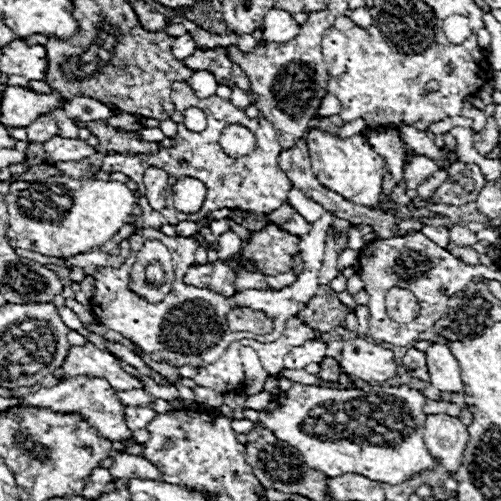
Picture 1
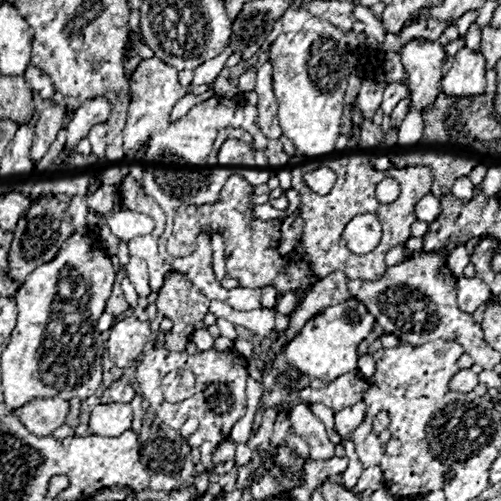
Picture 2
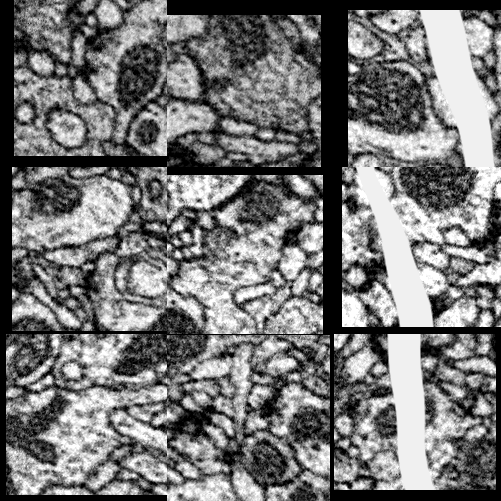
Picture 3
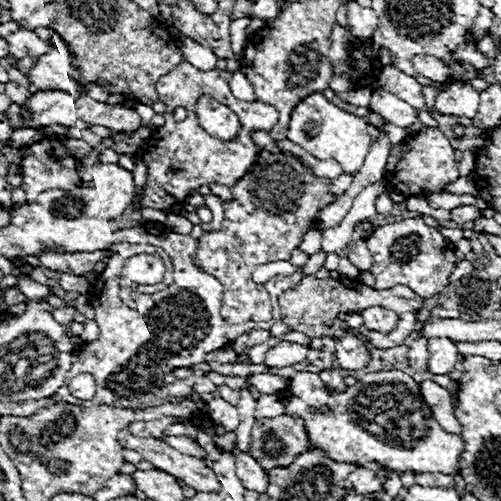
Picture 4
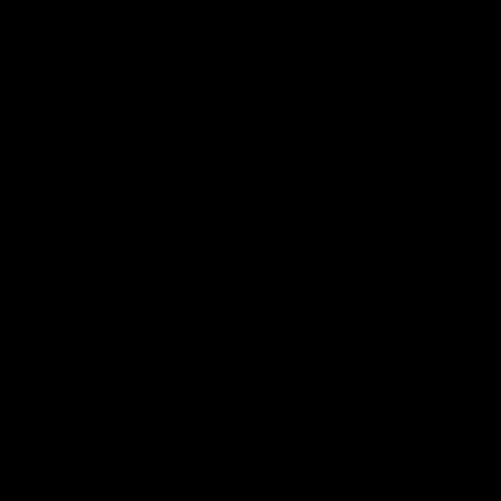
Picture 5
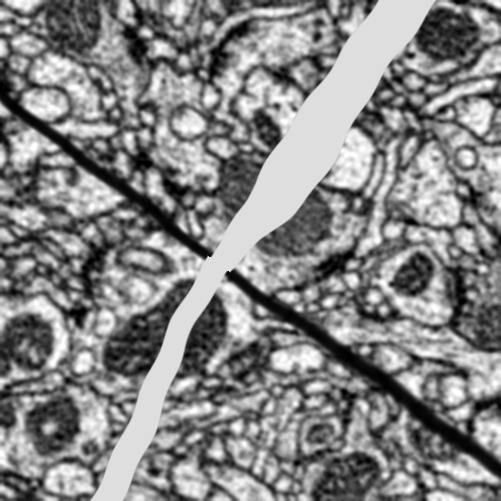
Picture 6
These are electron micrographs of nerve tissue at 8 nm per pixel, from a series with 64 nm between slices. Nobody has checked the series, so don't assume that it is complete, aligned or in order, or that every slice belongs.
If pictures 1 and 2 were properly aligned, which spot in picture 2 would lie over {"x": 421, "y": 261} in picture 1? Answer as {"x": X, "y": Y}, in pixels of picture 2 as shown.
{"x": 220, "y": 409}

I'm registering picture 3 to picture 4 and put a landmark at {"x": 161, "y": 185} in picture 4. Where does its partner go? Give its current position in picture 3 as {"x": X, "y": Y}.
{"x": 161, "y": 196}

